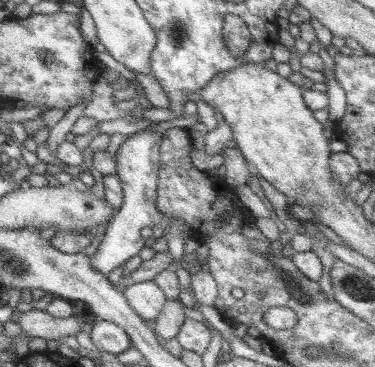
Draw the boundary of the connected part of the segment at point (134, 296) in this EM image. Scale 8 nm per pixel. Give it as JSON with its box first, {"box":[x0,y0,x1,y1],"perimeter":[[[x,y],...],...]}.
{"box":[122,280,166,321],"perimeter":[[[157,280],[126,286],[126,290],[122,294],[124,294],[128,305],[144,320],[154,321],[166,303],[166,295],[160,291]]]}

